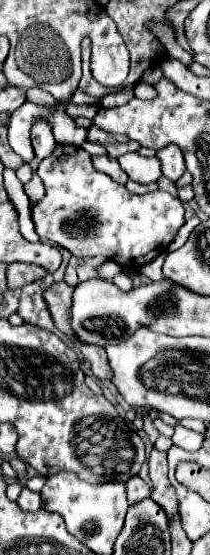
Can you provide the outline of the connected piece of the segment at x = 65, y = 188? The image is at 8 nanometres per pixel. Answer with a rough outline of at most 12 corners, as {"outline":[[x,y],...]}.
{"outline":[[82,147],[38,165],[42,241],[142,267],[168,249],[184,207],[134,195]]}

